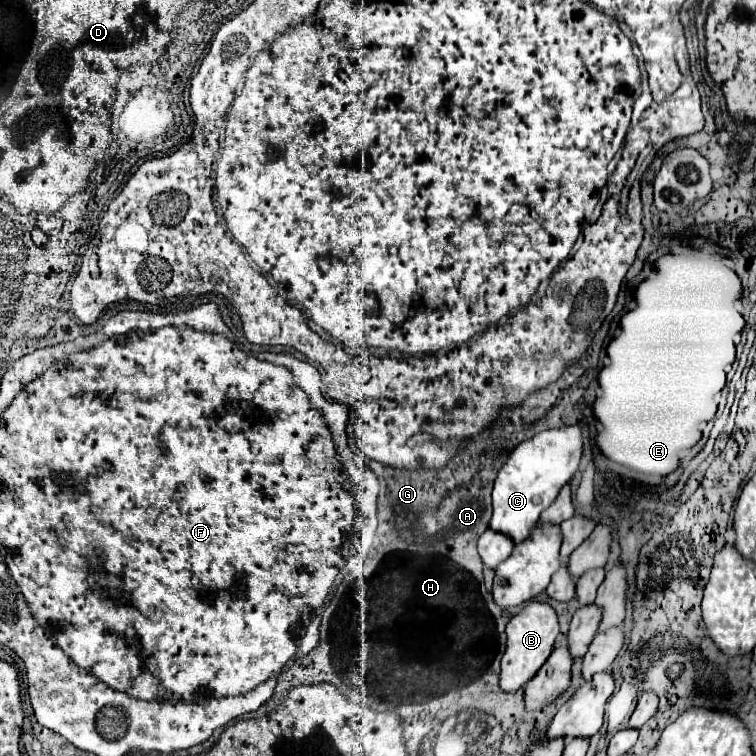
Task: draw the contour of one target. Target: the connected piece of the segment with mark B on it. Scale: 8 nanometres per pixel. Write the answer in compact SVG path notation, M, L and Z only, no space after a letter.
M542 602L526 604L526 608L508 622L506 626L508 640L506 640L506 652L502 656L502 672L500 672L500 688L504 692L516 692L536 676L536 672L548 660L558 632L560 630L558 630L558 618L554 608Z

